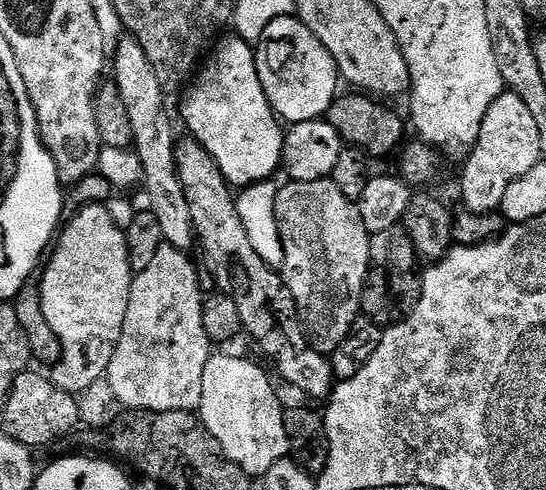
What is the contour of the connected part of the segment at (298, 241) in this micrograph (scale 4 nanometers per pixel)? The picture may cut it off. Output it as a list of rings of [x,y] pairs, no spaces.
[[[329,178],[317,182],[287,182],[284,185],[275,193],[273,209],[279,244],[283,247],[283,285],[295,303],[295,315],[299,317],[308,344],[318,352],[330,354],[352,334],[353,325],[360,315],[363,290],[371,265],[371,236],[367,227],[359,221],[359,213],[352,201],[343,196]]]

